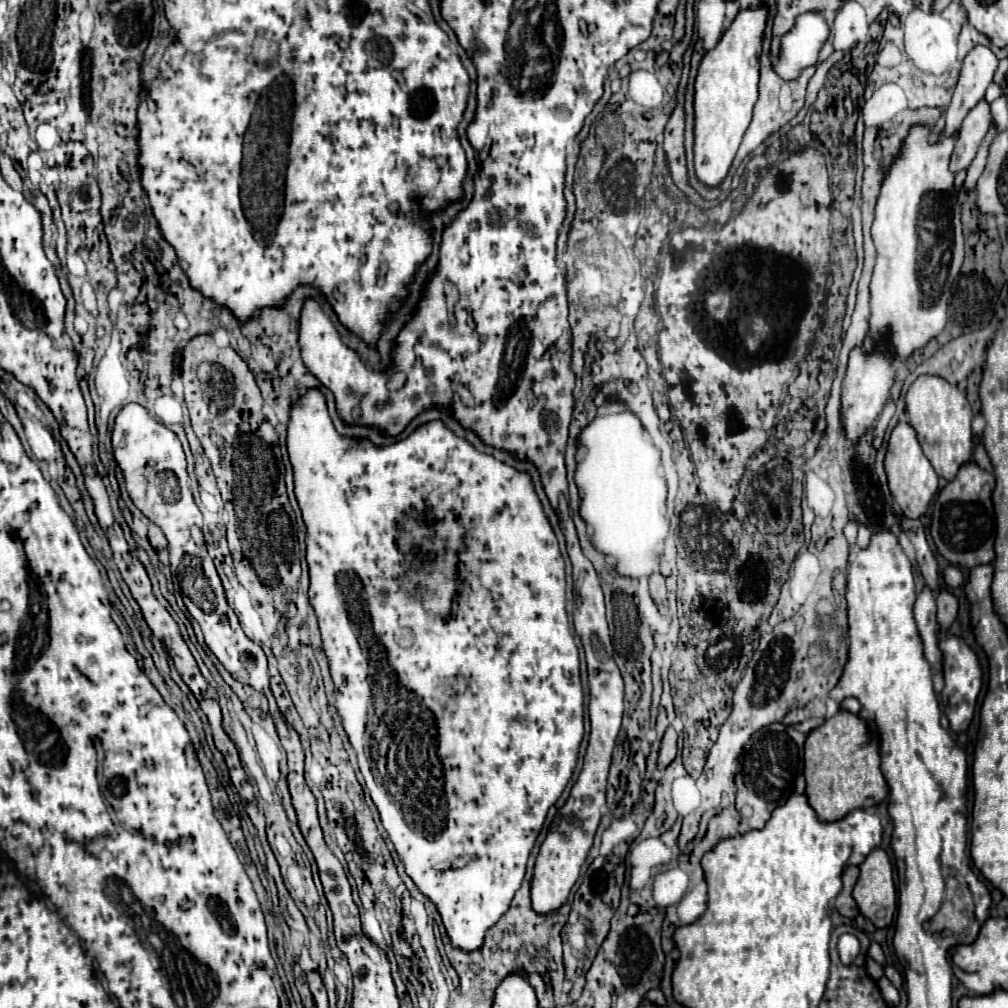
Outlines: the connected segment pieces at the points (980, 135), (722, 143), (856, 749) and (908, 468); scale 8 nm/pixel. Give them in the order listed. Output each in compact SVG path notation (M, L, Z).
M981 100L963 120L961 128L959 128L959 138L957 138L957 146L953 150L953 158L949 164L949 170L953 170L953 174L965 170L975 154L977 148L981 144L981 140L985 138L987 130L991 124L991 112L989 112L989 104L985 100Z
M767 8L741 10L719 44L703 56L695 78L695 128L693 128L693 154L695 176L701 184L719 186L737 154L741 138L751 122L753 106L759 94L759 54L763 42L763 30L767 22Z
M841 710L815 728L805 742L805 796L817 818L821 818L821 822L837 822L851 810L863 810L883 802L889 786L879 764L879 740L859 716Z
M899 420L889 436L887 454L885 454L885 472L887 472L887 480L889 480L889 490L895 498L895 502L901 506L903 516L907 516L907 518L923 516L927 512L927 506L929 506L933 494L939 488L939 476L935 474L933 466L921 452L913 426L905 420Z

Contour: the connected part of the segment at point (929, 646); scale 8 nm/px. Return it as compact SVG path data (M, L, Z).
M925 586L919 594L917 594L917 600L915 600L915 606L913 606L913 614L915 614L915 620L917 620L917 628L919 628L919 634L923 638L923 646L925 646L925 658L931 666L939 668L941 670L941 650L937 646L937 618L935 618L935 596L933 592L929 590L929 586Z

